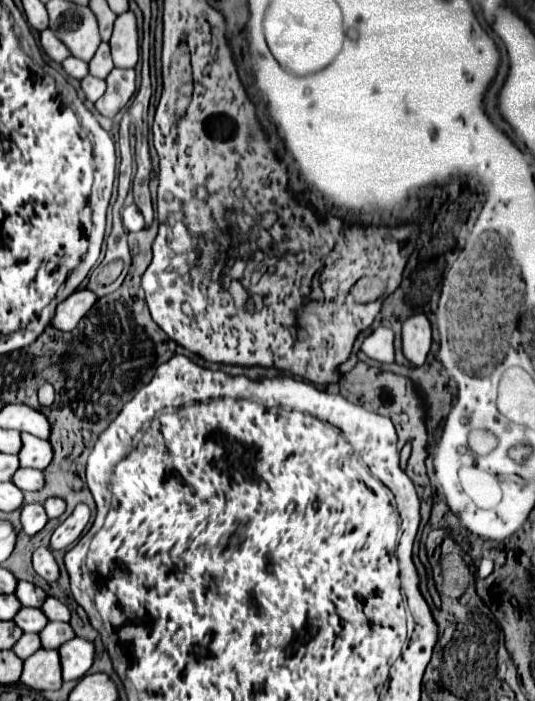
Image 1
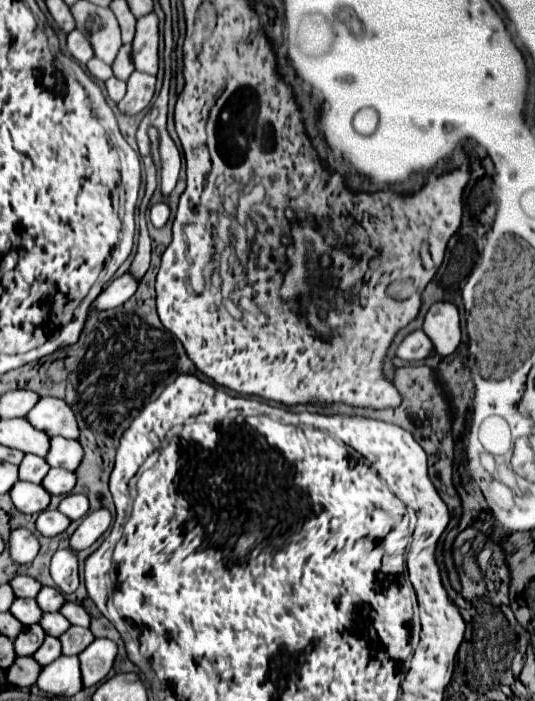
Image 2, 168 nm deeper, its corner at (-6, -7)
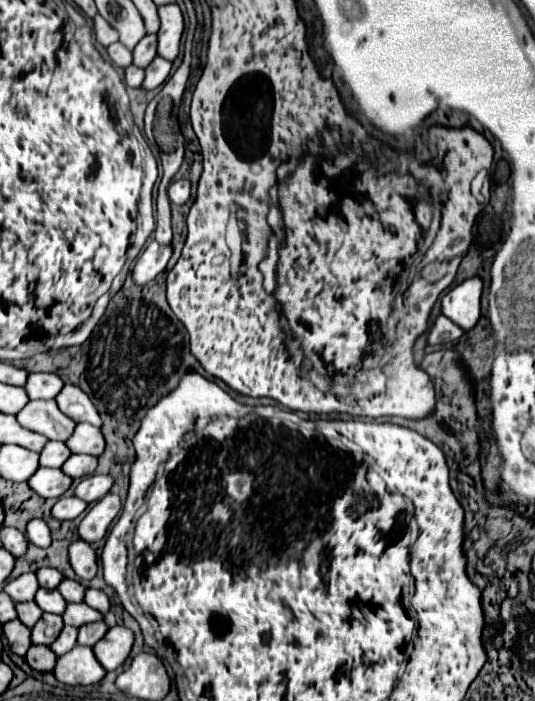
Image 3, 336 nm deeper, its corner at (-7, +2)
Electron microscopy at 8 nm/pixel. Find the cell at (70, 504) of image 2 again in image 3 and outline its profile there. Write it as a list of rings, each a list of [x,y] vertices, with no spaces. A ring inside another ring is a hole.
[[[92,475],[82,479],[76,487],[74,487],[74,495],[86,503],[94,503],[98,499],[102,499],[112,487],[112,477],[108,475]]]

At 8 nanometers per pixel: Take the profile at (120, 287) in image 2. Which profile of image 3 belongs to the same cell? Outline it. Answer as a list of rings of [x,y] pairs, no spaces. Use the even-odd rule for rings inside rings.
[[[150,243],[140,253],[140,257],[136,259],[134,269],[130,271],[130,279],[134,281],[134,285],[142,287],[142,285],[150,283],[160,271],[164,271],[170,255],[172,255],[172,247],[170,245],[160,247],[158,243]]]

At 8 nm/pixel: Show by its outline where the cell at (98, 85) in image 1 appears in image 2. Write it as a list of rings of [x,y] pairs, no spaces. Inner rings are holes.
[[[109,78],[107,82],[105,82],[105,88],[107,88],[107,94],[109,94],[109,98],[111,100],[115,100],[115,102],[119,102],[123,96],[125,96],[125,92],[127,92],[127,84],[123,82],[123,80],[119,80],[119,78]]]

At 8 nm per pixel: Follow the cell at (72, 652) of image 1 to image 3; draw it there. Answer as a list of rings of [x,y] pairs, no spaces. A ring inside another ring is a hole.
[[[110,627],[108,633],[100,639],[100,643],[96,643],[92,647],[98,663],[106,669],[106,671],[114,671],[118,669],[124,659],[128,657],[130,649],[134,643],[134,633],[126,627]]]

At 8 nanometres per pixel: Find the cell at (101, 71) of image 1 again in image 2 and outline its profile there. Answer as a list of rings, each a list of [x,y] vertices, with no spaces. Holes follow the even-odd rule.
[[[123,40],[123,48],[119,50],[115,62],[113,62],[113,72],[119,80],[127,80],[135,70],[135,64],[131,60],[131,40]]]

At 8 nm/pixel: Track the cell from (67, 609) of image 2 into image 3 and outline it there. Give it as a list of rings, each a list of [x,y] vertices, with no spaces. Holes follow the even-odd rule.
[[[86,589],[86,593],[84,593],[84,603],[86,603],[88,607],[100,611],[100,613],[106,613],[106,611],[110,609],[108,597],[106,597],[102,591],[98,591],[98,589]]]

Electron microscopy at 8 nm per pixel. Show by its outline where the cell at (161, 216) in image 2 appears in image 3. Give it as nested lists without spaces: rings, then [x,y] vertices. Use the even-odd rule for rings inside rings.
[[[176,181],[168,189],[168,197],[174,205],[184,205],[190,197],[190,181]]]

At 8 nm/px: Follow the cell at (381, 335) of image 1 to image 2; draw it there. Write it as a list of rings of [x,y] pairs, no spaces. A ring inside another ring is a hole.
[[[415,330],[403,340],[403,344],[397,350],[397,356],[411,362],[411,360],[425,360],[431,352],[435,352],[431,338],[423,330]]]

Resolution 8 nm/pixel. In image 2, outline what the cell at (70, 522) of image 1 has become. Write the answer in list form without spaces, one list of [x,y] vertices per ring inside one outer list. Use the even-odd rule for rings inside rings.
[[[107,508],[87,514],[79,524],[79,528],[75,530],[75,534],[71,536],[71,550],[79,552],[89,548],[109,528],[109,524],[111,524],[111,512]]]

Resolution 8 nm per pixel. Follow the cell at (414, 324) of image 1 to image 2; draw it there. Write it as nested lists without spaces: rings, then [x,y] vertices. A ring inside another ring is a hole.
[[[437,302],[425,316],[423,330],[433,340],[439,356],[449,356],[461,344],[461,316],[453,302]]]

